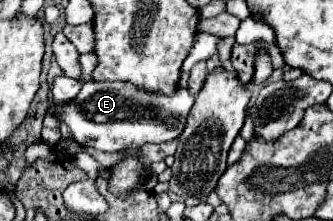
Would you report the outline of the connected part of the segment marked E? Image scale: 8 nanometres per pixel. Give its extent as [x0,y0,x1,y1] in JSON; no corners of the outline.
[60,81,194,151]

